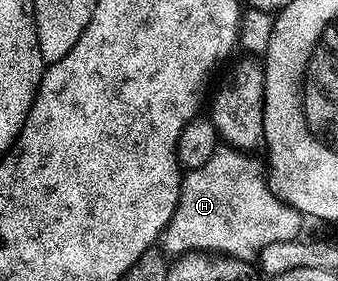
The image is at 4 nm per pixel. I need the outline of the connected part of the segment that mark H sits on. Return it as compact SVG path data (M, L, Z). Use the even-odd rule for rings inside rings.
M221 145L207 163L182 176L176 209L159 235L163 253L178 257L196 251L216 252L250 262L269 245L298 238L304 214L278 197L268 182L264 162L251 157Z

